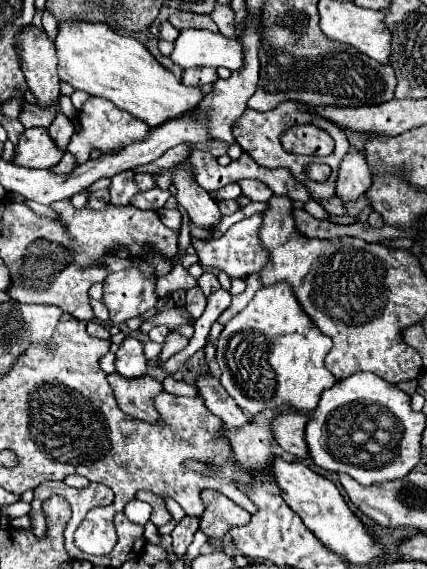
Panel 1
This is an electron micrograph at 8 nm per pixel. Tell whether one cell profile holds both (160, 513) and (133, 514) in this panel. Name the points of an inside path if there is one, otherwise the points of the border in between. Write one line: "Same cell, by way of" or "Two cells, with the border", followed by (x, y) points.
Two cells, with the border (136, 499), (142, 500), (143, 502), (148, 502), (152, 506), (150, 520)

